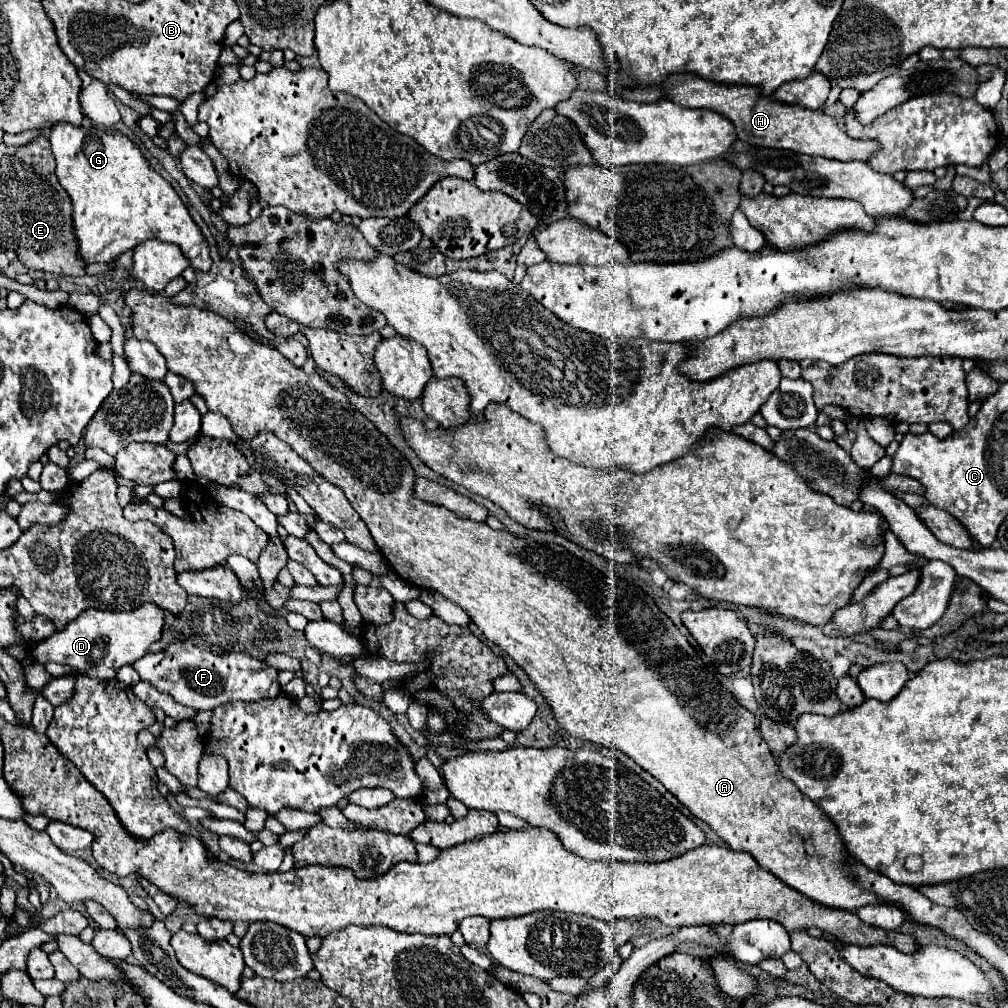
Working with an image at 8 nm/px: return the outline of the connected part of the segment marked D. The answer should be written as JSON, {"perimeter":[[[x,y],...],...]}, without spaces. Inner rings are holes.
{"perimeter":[[[144,603],[128,613],[86,609],[74,621],[70,621],[64,631],[56,631],[48,637],[48,641],[38,643],[36,649],[32,649],[32,657],[38,663],[54,661],[68,665],[78,673],[94,679],[114,679],[122,665],[138,661],[148,651],[148,647],[160,639],[162,623],[164,611],[152,603]]]}

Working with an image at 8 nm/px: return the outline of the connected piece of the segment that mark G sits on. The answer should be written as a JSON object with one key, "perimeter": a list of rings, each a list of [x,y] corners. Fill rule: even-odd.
{"perimeter":[[[58,123],[50,131],[50,145],[58,163],[58,181],[72,201],[78,257],[86,265],[114,261],[144,239],[160,239],[178,245],[192,269],[210,271],[212,259],[202,231],[172,185],[150,169],[140,149],[128,137]]]}

